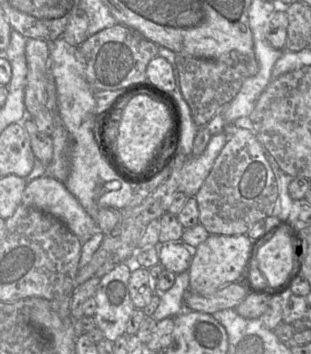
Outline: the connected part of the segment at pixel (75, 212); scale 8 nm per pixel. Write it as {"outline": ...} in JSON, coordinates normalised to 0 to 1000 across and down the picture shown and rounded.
{"outline":[[[145,494],[87,514],[68,576],[180,613],[264,686],[325,653],[305,621],[219,540],[206,517],[161,497]]]}

